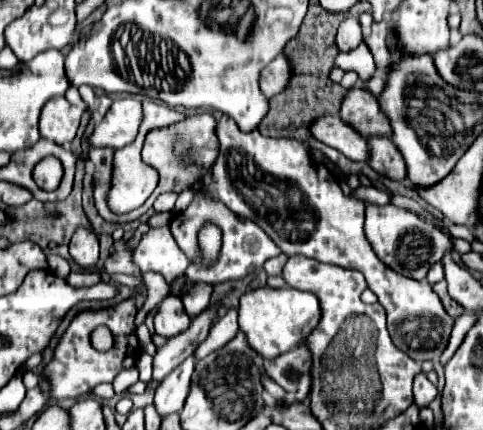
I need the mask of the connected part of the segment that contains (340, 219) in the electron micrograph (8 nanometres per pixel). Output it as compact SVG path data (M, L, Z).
M228 116L218 120L216 134L220 138L220 154L210 182L204 182L206 198L218 198L238 216L256 222L288 256L302 254L324 264L360 270L368 288L386 310L392 342L418 364L424 360L438 362L448 346L454 318L444 310L430 284L414 282L378 260L362 228L364 202L346 198L328 168L316 162L298 140L270 138L258 130L242 132Z

